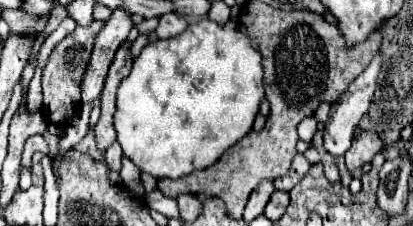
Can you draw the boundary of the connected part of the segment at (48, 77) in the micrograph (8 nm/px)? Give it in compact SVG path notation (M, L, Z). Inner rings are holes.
M94 21L88 27L76 27L74 33L66 35L50 53L46 67L42 69L42 91L44 91L44 103L42 113L50 123L56 123L58 127L68 127L70 121L76 115L76 107L80 103L80 81L86 71L86 65L90 61L94 37L100 31L102 21Z

